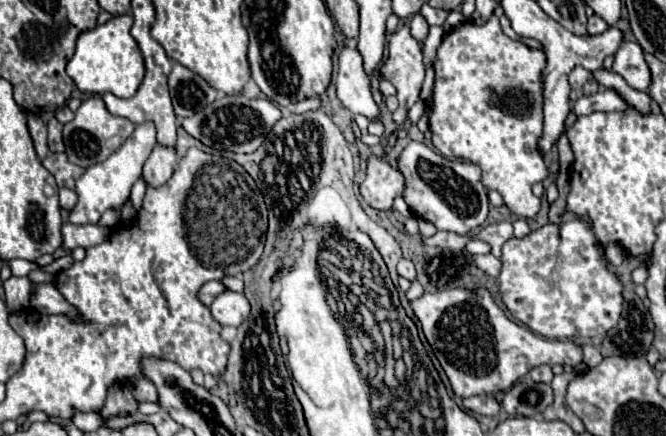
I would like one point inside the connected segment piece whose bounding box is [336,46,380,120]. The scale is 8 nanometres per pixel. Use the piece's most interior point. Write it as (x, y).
(353, 89)

